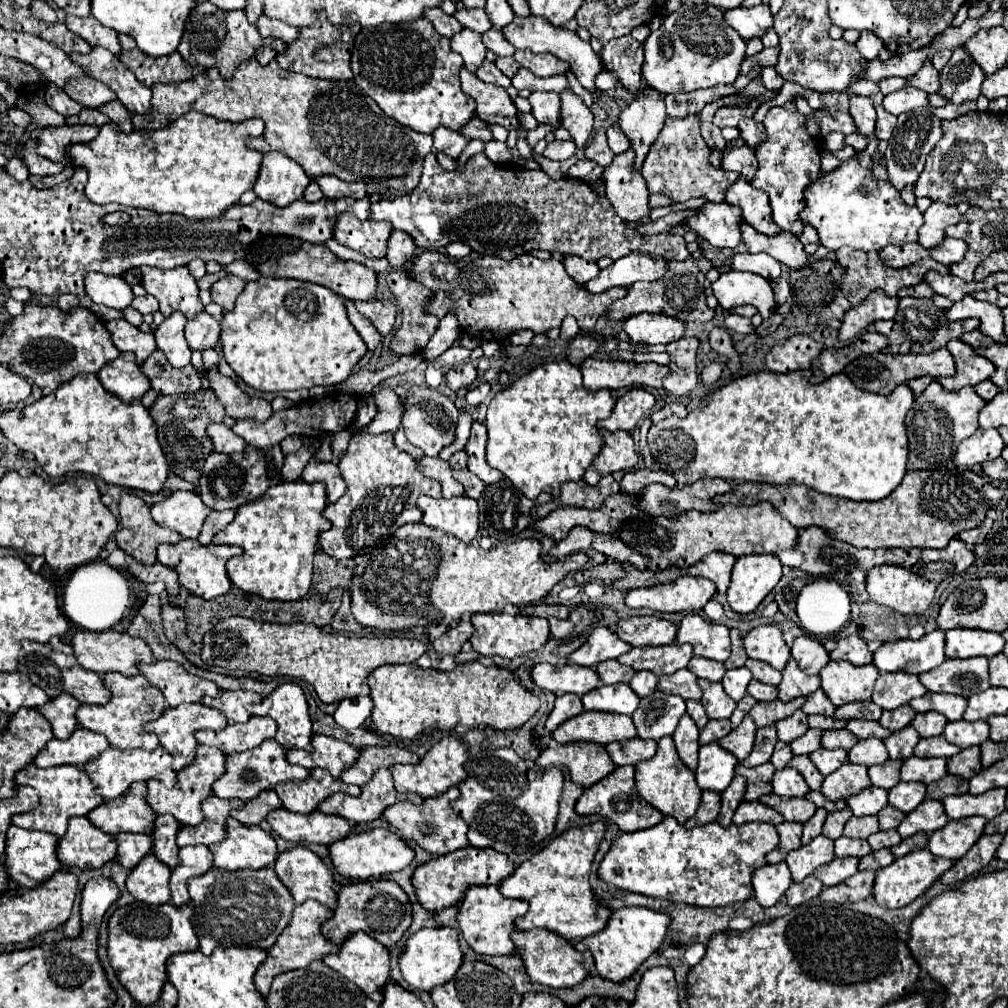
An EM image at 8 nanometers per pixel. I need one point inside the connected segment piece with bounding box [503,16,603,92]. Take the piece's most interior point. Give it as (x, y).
(531, 33)

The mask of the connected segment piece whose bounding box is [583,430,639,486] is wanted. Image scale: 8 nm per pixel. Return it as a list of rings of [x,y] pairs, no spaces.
[[[603,430],[601,434],[603,434],[603,448],[583,476],[583,480],[589,486],[595,486],[605,474],[633,470],[639,462],[639,454],[635,452],[633,438],[629,432]]]

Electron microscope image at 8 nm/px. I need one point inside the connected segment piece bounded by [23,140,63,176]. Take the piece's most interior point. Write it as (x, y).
(38, 166)

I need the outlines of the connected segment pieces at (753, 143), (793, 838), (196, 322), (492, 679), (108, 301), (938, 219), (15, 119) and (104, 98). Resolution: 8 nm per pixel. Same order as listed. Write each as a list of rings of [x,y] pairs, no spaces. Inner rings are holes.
[[[753,118],[741,120],[741,122],[739,122],[739,132],[741,132],[743,142],[745,142],[751,150],[755,150],[755,148],[757,148],[761,142],[765,142],[765,138],[767,138],[763,124],[753,122]]]
[[[781,822],[777,824],[777,832],[781,836],[779,840],[779,846],[767,854],[767,862],[769,864],[775,864],[775,862],[781,862],[785,860],[785,856],[799,848],[801,846],[801,830],[803,830],[803,824],[799,822]]]
[[[201,312],[197,318],[187,320],[185,326],[185,340],[189,344],[189,348],[195,352],[203,352],[203,350],[215,350],[217,342],[219,342],[219,322],[215,318],[211,318],[207,312]]]
[[[465,662],[459,664],[451,672],[441,672],[433,668],[421,668],[417,664],[395,664],[395,666],[381,666],[369,674],[369,688],[373,700],[371,720],[379,732],[399,736],[399,738],[414,739],[421,734],[431,734],[435,730],[451,730],[455,724],[463,724],[465,728],[475,726],[489,726],[495,730],[517,730],[521,728],[537,710],[539,698],[527,690],[523,684],[515,680],[509,670],[497,666],[485,666],[481,662]]]
[[[87,274],[85,276],[85,292],[95,304],[103,304],[109,308],[123,310],[133,302],[131,286],[117,276],[105,274]]]
[[[933,202],[923,216],[925,224],[919,228],[919,244],[929,250],[931,246],[939,246],[945,240],[947,226],[957,224],[961,220],[957,206],[947,206],[943,202]]]
[[[11,108],[11,110],[9,110],[9,120],[11,120],[15,126],[19,126],[19,128],[27,128],[29,122],[31,122],[31,116],[29,116],[27,112],[19,110],[19,108]]]
[[[73,78],[65,84],[65,92],[85,108],[99,108],[107,102],[113,102],[117,96],[105,84],[93,78]]]

